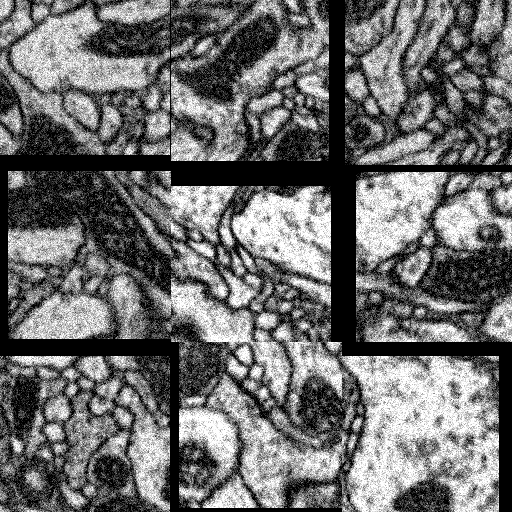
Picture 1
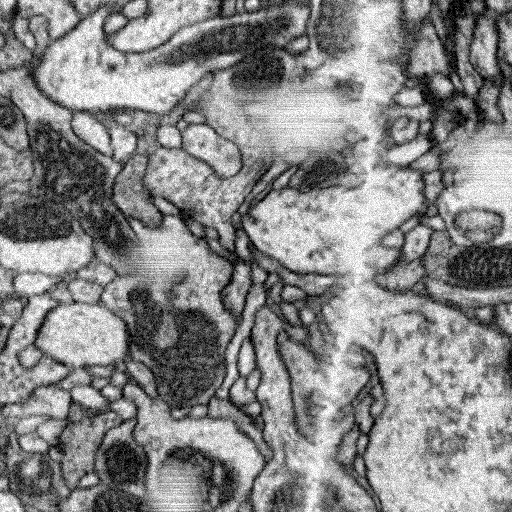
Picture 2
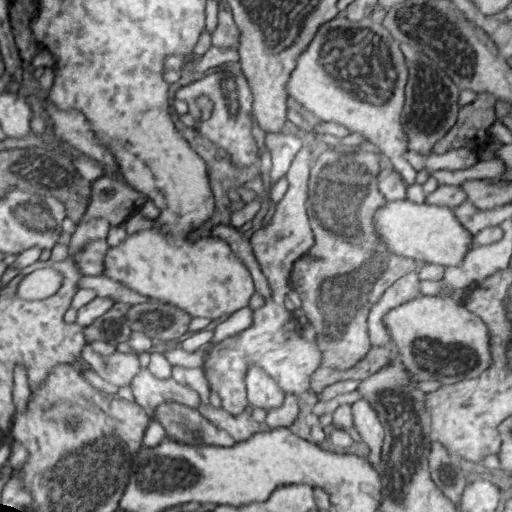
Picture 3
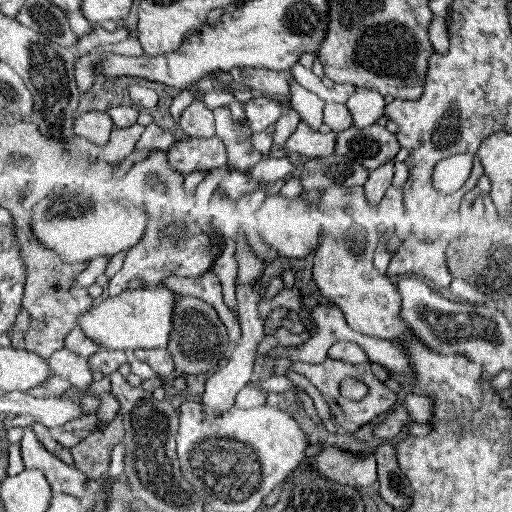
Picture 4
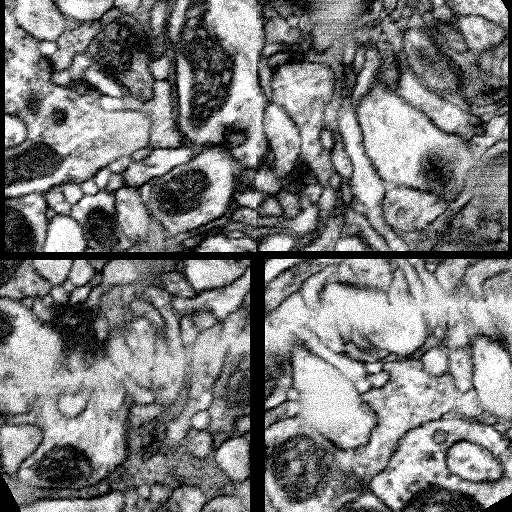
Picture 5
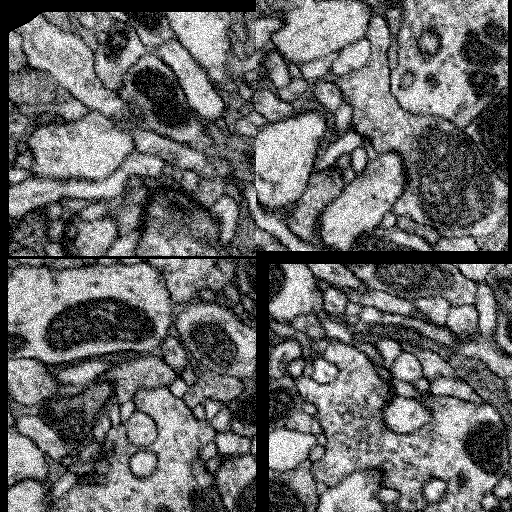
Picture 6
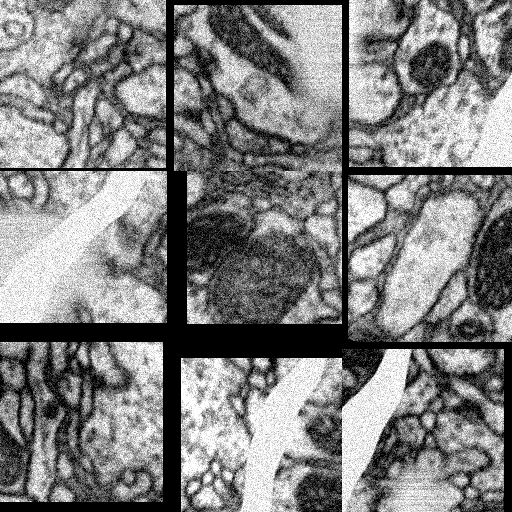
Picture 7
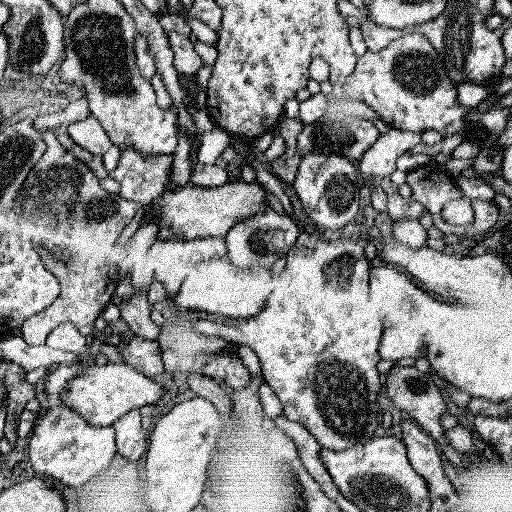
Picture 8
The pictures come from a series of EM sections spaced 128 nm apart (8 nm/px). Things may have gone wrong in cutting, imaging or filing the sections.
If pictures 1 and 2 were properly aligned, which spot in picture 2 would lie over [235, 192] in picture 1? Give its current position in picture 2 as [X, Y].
[245, 187]

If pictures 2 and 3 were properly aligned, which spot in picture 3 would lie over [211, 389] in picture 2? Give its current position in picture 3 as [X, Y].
[332, 150]

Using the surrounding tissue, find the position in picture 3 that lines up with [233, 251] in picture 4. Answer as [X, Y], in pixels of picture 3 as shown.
[285, 270]

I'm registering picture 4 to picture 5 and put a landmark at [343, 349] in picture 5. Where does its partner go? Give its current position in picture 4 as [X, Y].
[148, 263]

